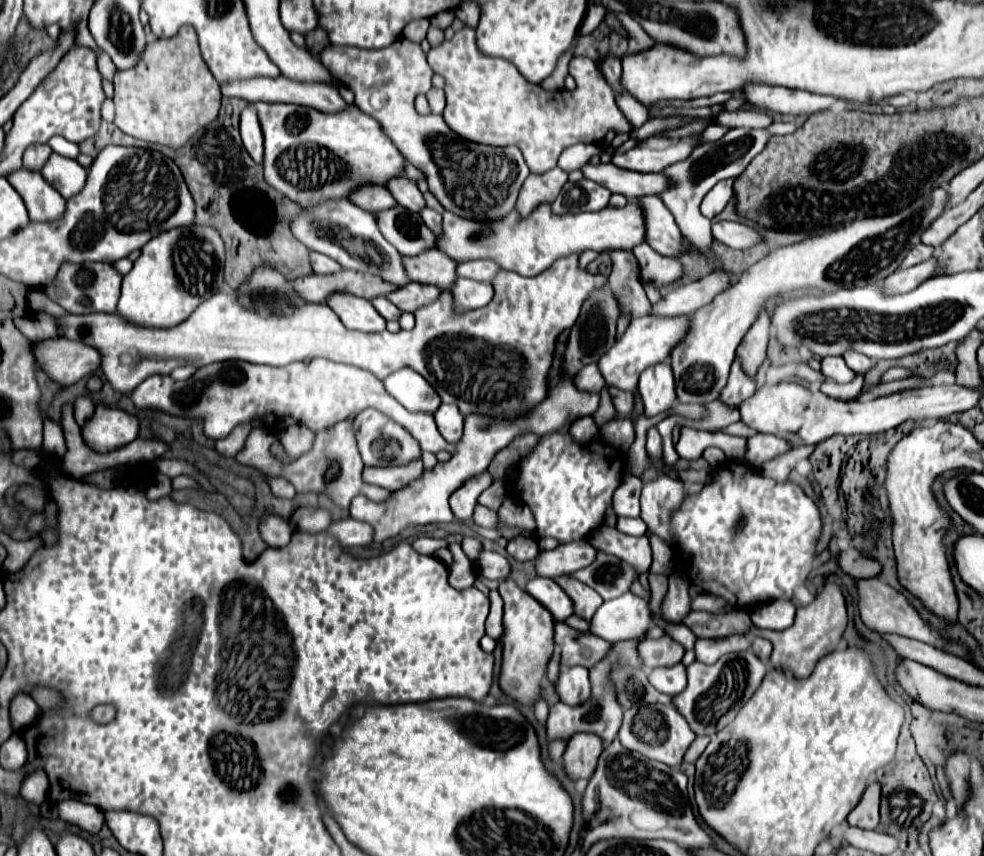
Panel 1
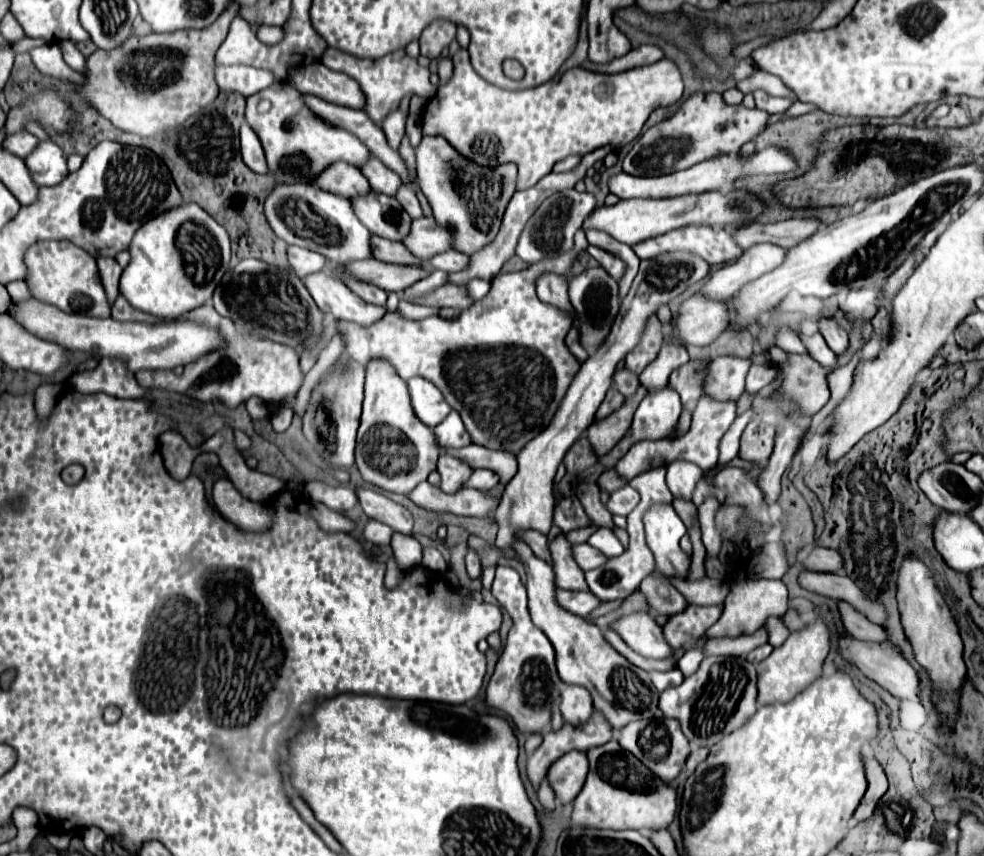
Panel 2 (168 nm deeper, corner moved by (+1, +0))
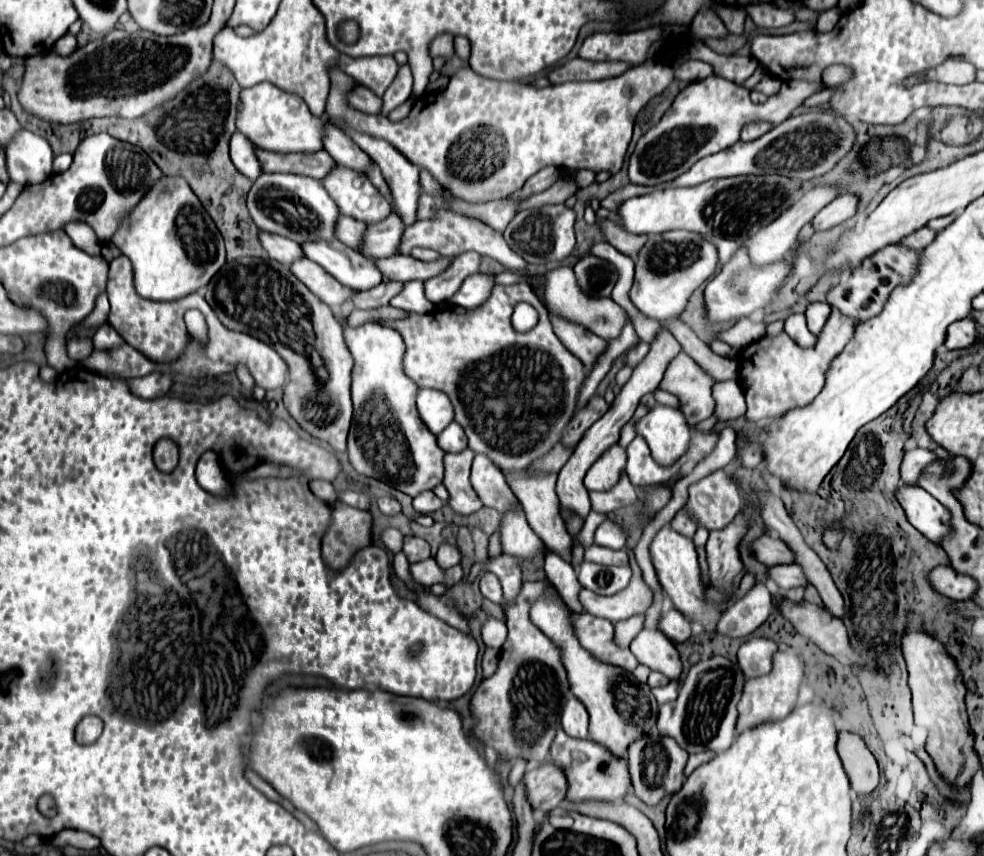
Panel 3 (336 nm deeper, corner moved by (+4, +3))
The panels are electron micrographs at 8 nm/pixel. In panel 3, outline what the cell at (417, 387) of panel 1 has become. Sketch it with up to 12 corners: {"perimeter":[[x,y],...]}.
{"perimeter":[[420,388],[416,404],[432,434],[454,418],[450,398]]}

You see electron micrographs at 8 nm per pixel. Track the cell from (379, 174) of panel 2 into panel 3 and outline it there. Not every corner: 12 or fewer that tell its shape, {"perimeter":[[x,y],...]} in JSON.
{"perimeter":[[328,122],[324,150],[340,166],[366,174],[372,158]]}

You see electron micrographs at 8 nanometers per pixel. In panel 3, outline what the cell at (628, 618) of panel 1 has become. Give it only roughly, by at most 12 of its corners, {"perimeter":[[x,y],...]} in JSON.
{"perimeter":[[642,630],[630,644],[640,664],[680,678],[676,646],[660,630]]}

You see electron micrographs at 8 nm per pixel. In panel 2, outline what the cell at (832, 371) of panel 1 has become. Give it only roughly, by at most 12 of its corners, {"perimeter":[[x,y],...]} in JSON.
{"perimeter":[[799,333],[815,361],[833,367],[835,353],[819,333],[811,337]]}

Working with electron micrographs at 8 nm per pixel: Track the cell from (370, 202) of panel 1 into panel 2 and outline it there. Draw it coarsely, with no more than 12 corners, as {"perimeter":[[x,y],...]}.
{"perimeter":[[343,161],[313,179],[319,189],[345,199],[371,189],[359,169]]}

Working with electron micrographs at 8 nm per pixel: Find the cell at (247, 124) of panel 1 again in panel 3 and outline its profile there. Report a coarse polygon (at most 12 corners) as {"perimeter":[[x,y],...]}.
{"perimeter":[[242,132],[230,140],[230,158],[244,176],[256,180],[262,166],[256,146]]}

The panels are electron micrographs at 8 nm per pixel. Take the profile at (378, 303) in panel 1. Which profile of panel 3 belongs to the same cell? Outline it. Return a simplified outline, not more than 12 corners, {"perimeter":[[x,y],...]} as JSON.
{"perimeter":[[340,240],[304,254],[352,290],[382,282],[376,264]]}

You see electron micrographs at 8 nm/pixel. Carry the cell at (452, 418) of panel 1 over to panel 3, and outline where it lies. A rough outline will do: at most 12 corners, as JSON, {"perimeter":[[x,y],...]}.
{"perimeter":[[450,422],[438,436],[444,452],[460,452],[466,434],[458,422]]}

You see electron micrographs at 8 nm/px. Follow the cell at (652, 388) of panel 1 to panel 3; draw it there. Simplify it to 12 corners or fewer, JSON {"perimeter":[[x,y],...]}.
{"perimeter":[[656,404],[634,422],[652,456],[672,464],[690,442],[678,408]]}

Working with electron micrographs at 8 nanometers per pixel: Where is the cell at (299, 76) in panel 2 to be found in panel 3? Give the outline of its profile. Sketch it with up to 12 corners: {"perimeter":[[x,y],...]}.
{"perimeter":[[352,86],[346,100],[364,114],[380,114],[382,100],[364,86]]}

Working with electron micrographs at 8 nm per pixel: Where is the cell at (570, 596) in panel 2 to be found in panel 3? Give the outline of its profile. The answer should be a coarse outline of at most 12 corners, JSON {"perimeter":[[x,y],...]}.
{"perimeter":[[633,551],[632,582],[620,594],[600,596],[582,588],[584,612],[610,622],[644,614],[652,592],[642,580]]}

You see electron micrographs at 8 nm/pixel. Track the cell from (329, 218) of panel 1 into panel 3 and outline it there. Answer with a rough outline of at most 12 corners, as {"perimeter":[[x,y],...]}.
{"perimeter":[[262,174],[248,210],[264,232],[332,240],[340,210],[322,182]]}

